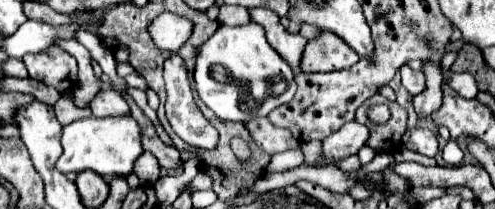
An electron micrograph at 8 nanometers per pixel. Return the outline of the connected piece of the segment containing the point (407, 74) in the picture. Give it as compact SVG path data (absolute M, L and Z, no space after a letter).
M402 66L400 68L400 76L402 76L402 86L412 94L416 96L416 92L422 92L424 90L424 74L422 72L416 72L416 70L410 70L408 66Z

